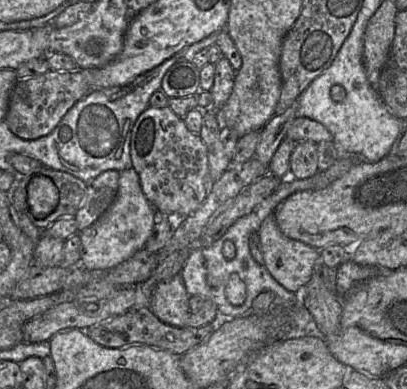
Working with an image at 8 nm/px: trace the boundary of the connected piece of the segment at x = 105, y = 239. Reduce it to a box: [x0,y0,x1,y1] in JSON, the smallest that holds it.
[79,168,159,270]

